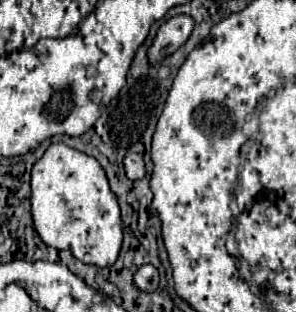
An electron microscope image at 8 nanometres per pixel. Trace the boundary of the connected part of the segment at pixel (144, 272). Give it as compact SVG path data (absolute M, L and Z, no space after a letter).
M143 265L135 273L135 285L141 291L155 291L159 285L159 271L153 265Z

